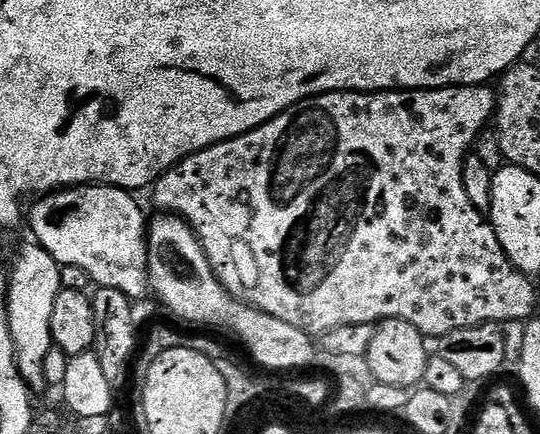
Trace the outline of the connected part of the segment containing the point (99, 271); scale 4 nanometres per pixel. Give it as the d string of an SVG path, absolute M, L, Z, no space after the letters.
M86 184L76 188L62 188L58 191L42 195L36 201L37 204L33 209L28 209L27 224L29 220L29 228L33 231L32 239L40 244L43 250L47 250L47 254L51 254L51 258L55 258L58 264L62 266L79 266L79 270L83 270L83 274L87 274L90 281L97 288L110 288L111 290L119 290L123 294L127 294L130 298L138 298L144 292L150 291L149 286L149 249L147 247L147 216L141 213L141 208L137 205L137 200L132 191L123 188L112 188L109 184Z

